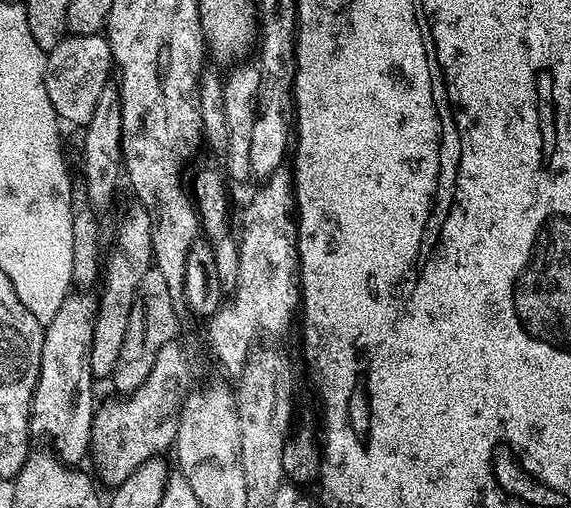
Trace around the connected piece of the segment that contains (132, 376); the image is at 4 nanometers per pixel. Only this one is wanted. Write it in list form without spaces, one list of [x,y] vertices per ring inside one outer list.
[[[154,267],[145,271],[141,283],[137,283],[133,311],[129,311],[129,327],[125,330],[125,343],[121,343],[121,355],[117,355],[117,367],[109,378],[110,384],[115,384],[116,394],[132,393],[141,387],[141,383],[145,383],[145,379],[149,379],[149,371],[153,371],[153,363],[157,363],[161,347],[176,340],[179,317],[175,313],[178,313],[177,307],[169,295],[169,283],[165,283],[165,275],[161,275],[161,271]]]

